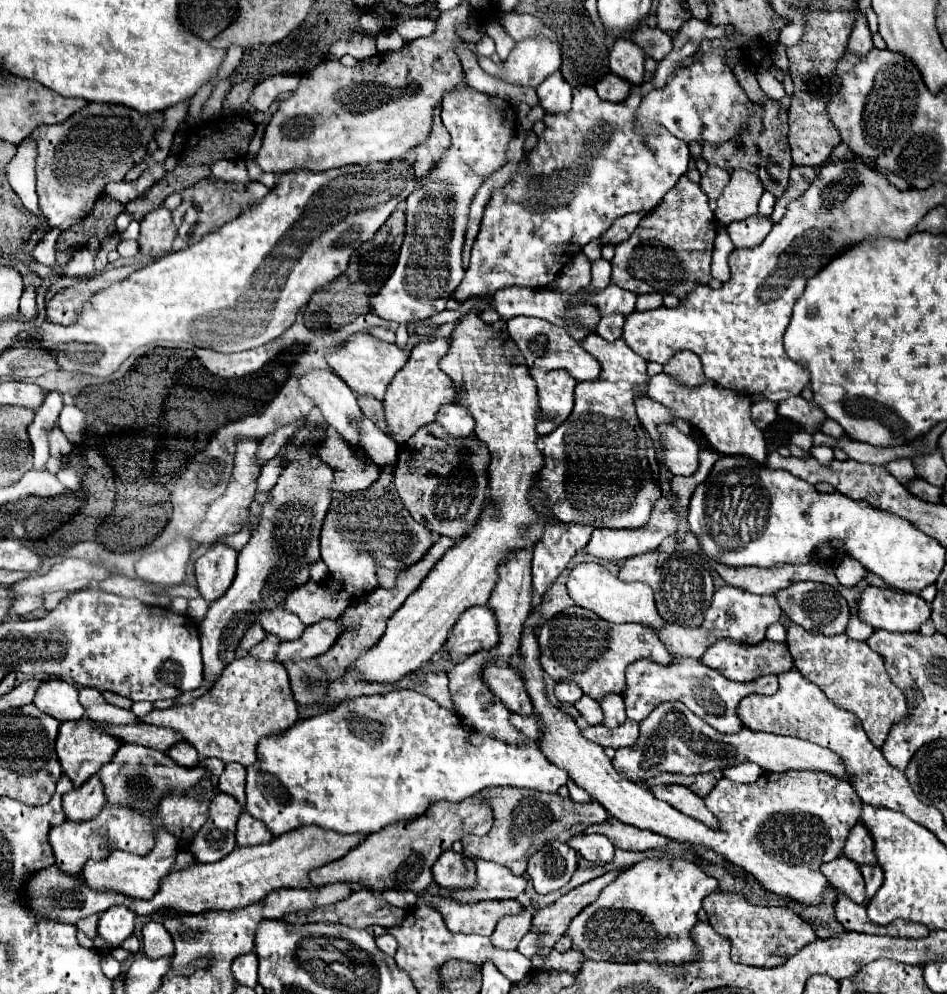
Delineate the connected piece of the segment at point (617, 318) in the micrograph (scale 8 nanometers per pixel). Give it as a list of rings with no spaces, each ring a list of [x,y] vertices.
[[[608,314],[608,316],[602,316],[596,334],[602,336],[604,340],[618,340],[622,336],[624,320],[626,320],[624,314]]]

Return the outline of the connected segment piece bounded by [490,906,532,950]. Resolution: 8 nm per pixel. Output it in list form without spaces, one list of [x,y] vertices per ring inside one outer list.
[[[524,906],[518,914],[504,916],[496,924],[496,930],[490,938],[492,938],[494,946],[504,948],[504,950],[514,950],[518,946],[518,942],[522,940],[522,936],[528,932],[530,924],[532,924],[532,910]]]

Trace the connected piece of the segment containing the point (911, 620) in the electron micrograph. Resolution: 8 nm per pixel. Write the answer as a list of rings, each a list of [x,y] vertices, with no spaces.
[[[866,586],[856,602],[856,616],[870,624],[876,630],[888,630],[888,632],[918,632],[922,622],[930,618],[930,606],[916,594],[906,594],[898,592],[892,588],[876,588],[876,586]]]

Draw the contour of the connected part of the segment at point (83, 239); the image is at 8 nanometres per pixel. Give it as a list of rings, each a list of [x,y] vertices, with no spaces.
[[[102,194],[98,198],[98,202],[94,204],[94,210],[90,212],[88,218],[84,218],[78,226],[60,234],[56,248],[64,250],[68,246],[86,246],[86,242],[94,236],[102,240],[104,236],[114,234],[116,232],[114,220],[122,212],[124,212],[124,204],[120,204],[114,198]]]

